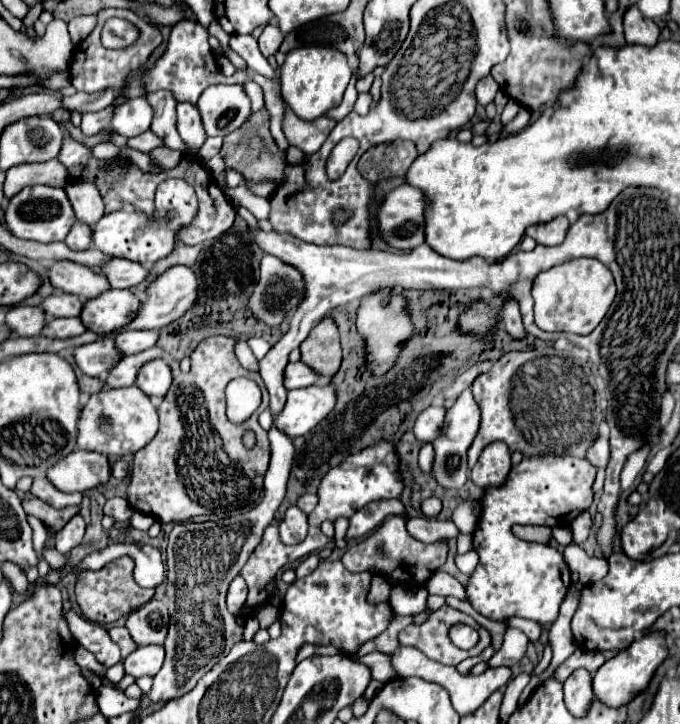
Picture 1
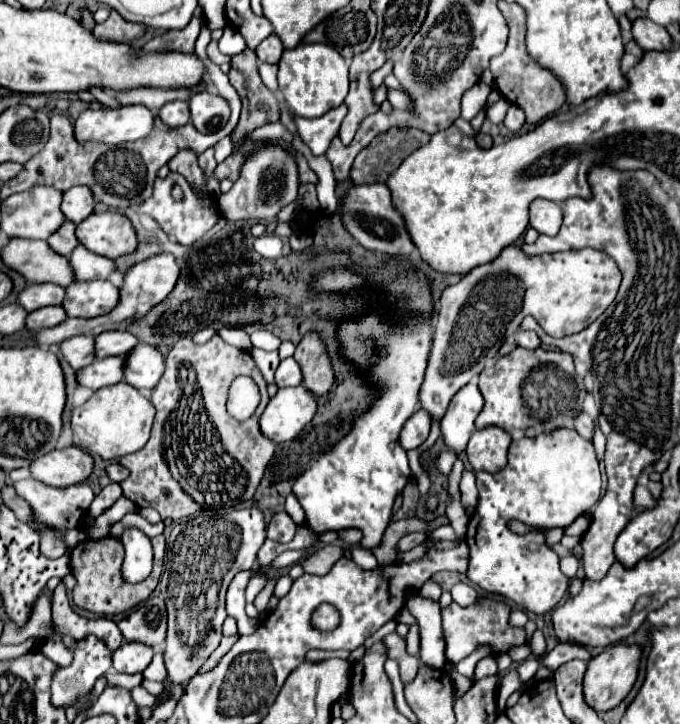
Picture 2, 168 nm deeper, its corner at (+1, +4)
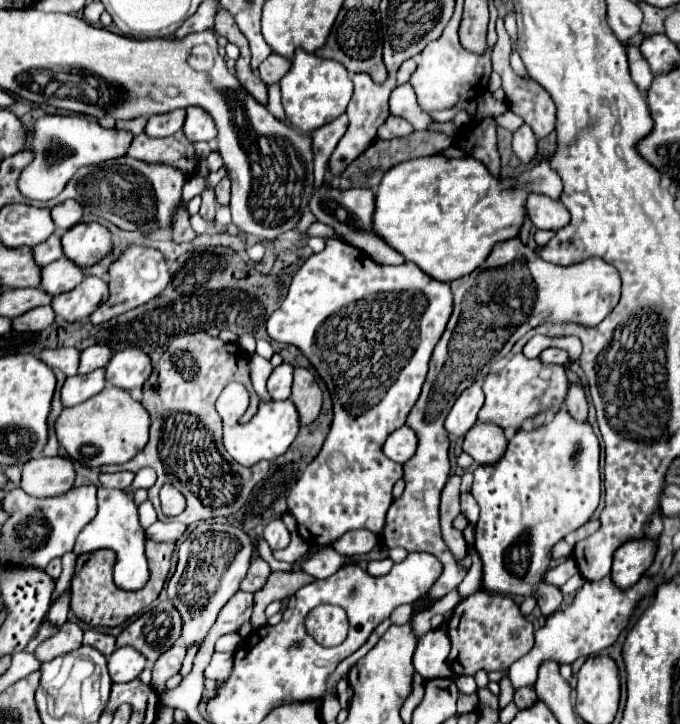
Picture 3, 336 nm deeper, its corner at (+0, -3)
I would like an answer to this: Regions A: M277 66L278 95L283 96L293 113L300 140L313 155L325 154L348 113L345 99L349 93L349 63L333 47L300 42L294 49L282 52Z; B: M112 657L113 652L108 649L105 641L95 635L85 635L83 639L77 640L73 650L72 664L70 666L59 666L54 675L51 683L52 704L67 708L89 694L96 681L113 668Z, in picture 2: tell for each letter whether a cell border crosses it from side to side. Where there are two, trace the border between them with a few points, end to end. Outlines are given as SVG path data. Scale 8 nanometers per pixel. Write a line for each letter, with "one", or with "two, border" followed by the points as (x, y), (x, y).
A: two, border (344, 103), (342, 102), (320, 116), (312, 118), (293, 115)
B: one

